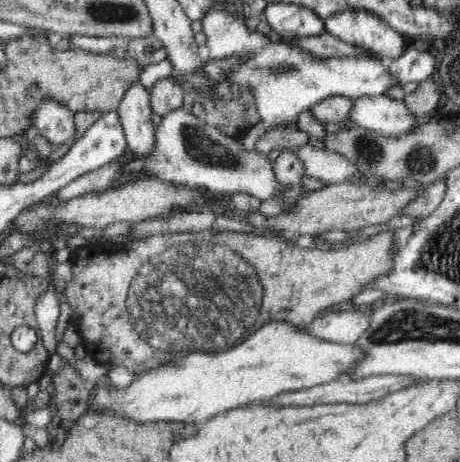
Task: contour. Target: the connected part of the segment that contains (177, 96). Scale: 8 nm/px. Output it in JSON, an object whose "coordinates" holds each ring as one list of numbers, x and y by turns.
{"coordinates":[[174,76,162,79,150,91,151,110,161,118,182,108,182,98,186,87,175,82]]}

